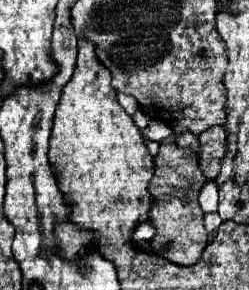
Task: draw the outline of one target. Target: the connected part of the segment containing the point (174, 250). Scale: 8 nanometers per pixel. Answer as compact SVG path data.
M172 139L160 143L156 155L156 171L150 183L154 205L150 209L150 221L158 229L158 235L150 241L154 251L162 251L162 257L176 265L194 265L208 245L208 231L204 229L204 213L198 205L198 193L206 183L200 173L198 155L190 149L180 149Z

